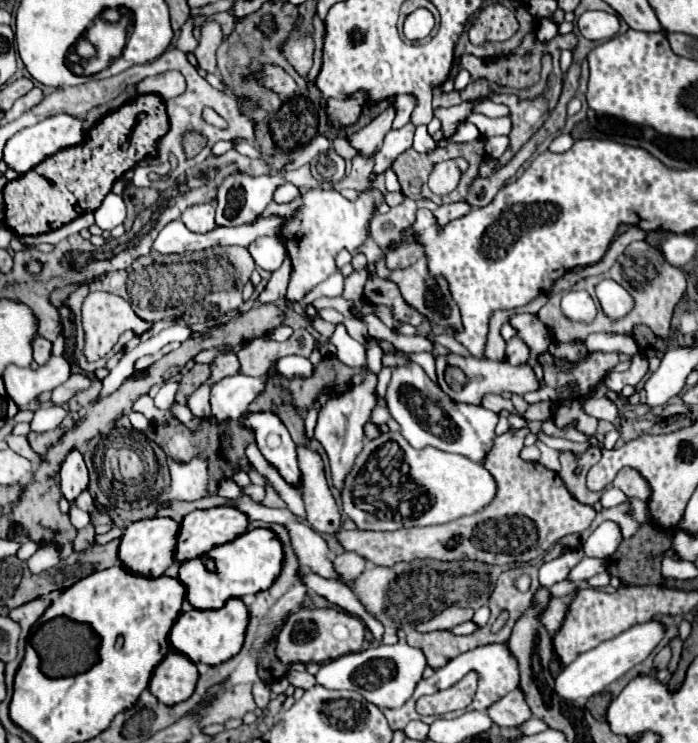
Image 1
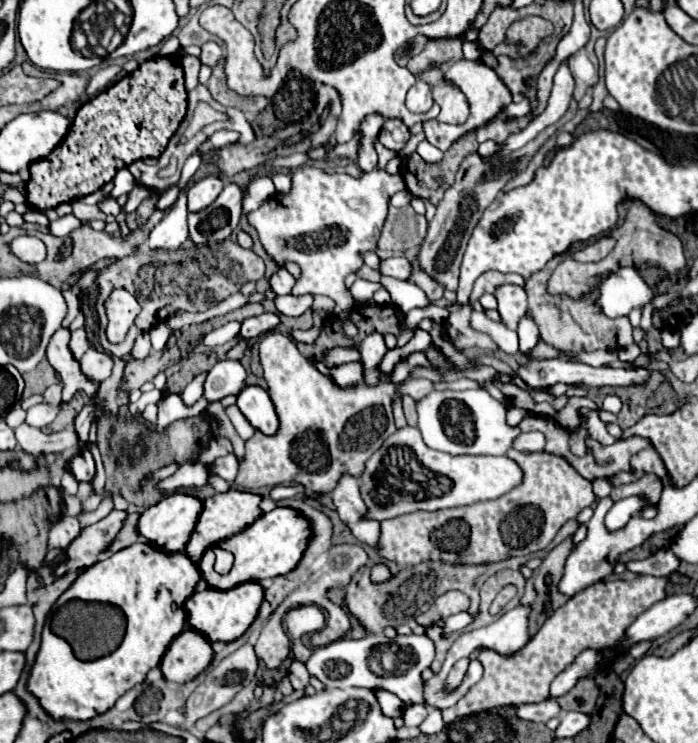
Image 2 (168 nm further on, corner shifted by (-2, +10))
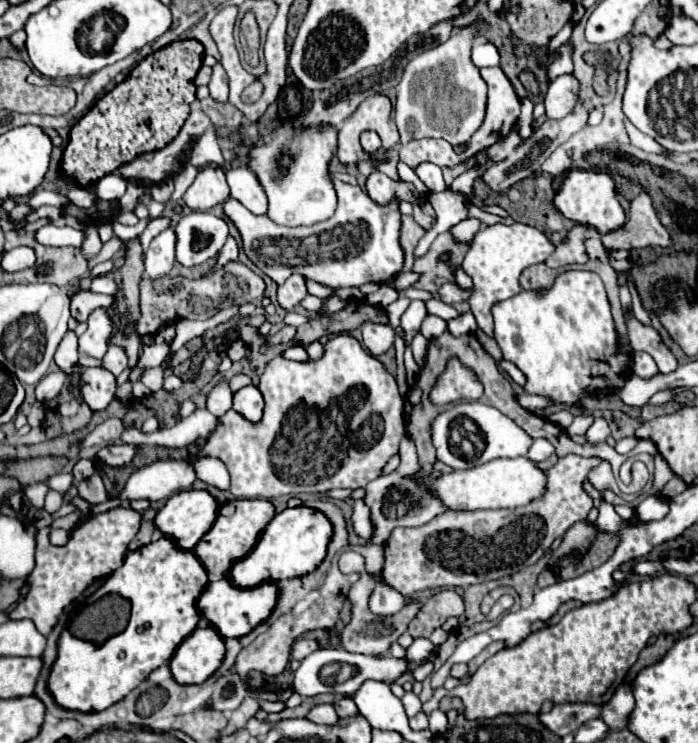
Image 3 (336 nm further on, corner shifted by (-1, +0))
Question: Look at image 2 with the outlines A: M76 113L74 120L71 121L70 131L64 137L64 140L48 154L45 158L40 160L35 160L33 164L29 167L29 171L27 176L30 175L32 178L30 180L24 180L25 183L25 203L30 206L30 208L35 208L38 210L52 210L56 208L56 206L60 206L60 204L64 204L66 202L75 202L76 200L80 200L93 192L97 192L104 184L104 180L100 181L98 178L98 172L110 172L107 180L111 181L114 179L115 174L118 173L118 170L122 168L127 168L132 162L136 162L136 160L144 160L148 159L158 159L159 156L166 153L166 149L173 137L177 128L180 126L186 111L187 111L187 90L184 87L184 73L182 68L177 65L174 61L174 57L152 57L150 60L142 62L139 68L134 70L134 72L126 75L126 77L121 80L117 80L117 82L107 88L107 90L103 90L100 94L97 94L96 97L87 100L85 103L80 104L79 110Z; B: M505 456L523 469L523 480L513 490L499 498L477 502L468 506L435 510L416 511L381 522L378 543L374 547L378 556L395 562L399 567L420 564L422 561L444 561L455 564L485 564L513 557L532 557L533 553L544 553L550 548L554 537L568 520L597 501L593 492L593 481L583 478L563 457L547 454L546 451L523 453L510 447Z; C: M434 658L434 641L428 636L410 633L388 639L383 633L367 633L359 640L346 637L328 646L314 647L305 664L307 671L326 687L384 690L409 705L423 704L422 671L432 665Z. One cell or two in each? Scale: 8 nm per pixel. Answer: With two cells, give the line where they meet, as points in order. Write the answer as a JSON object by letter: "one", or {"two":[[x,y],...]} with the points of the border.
{"A":"one","B":"one","C":"one"}

